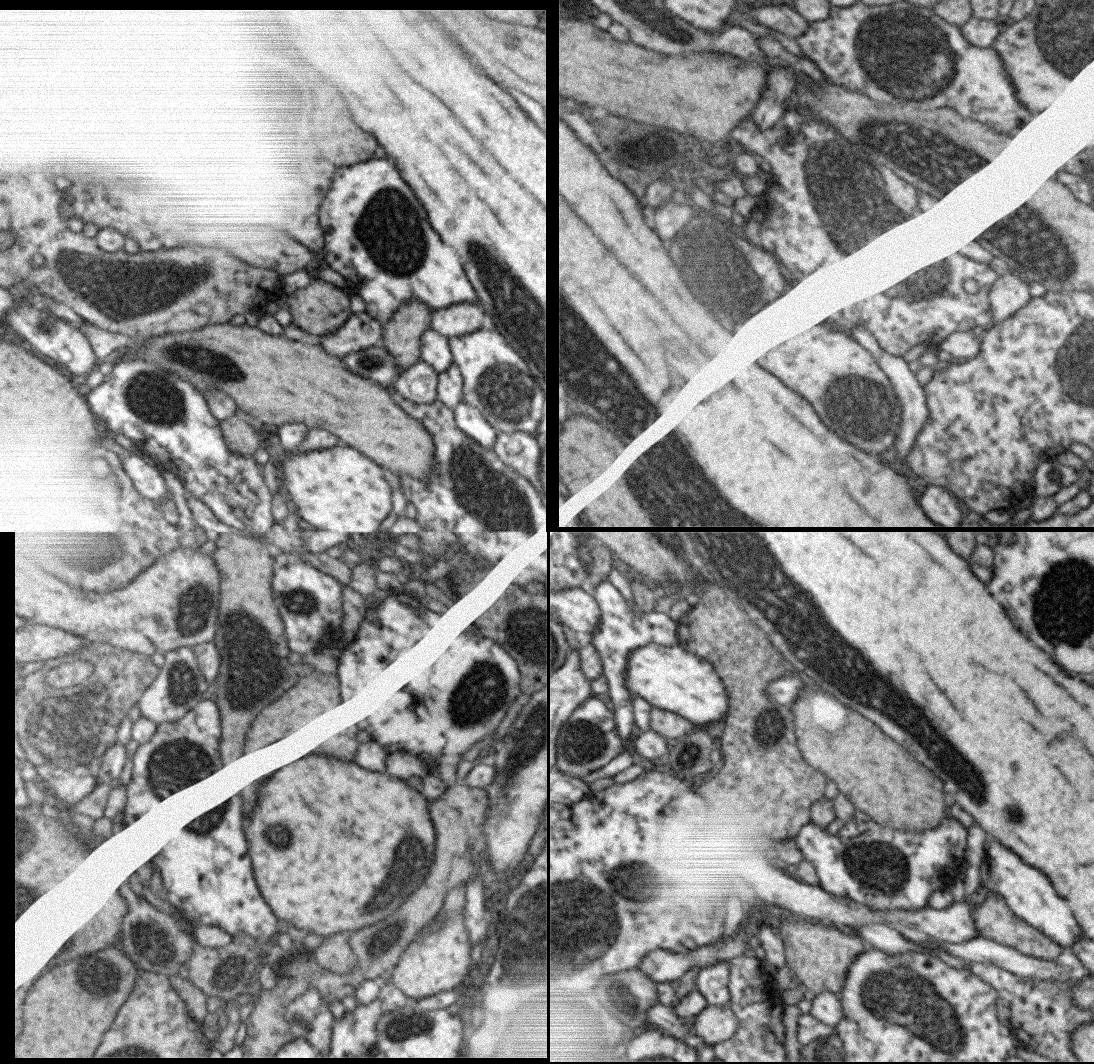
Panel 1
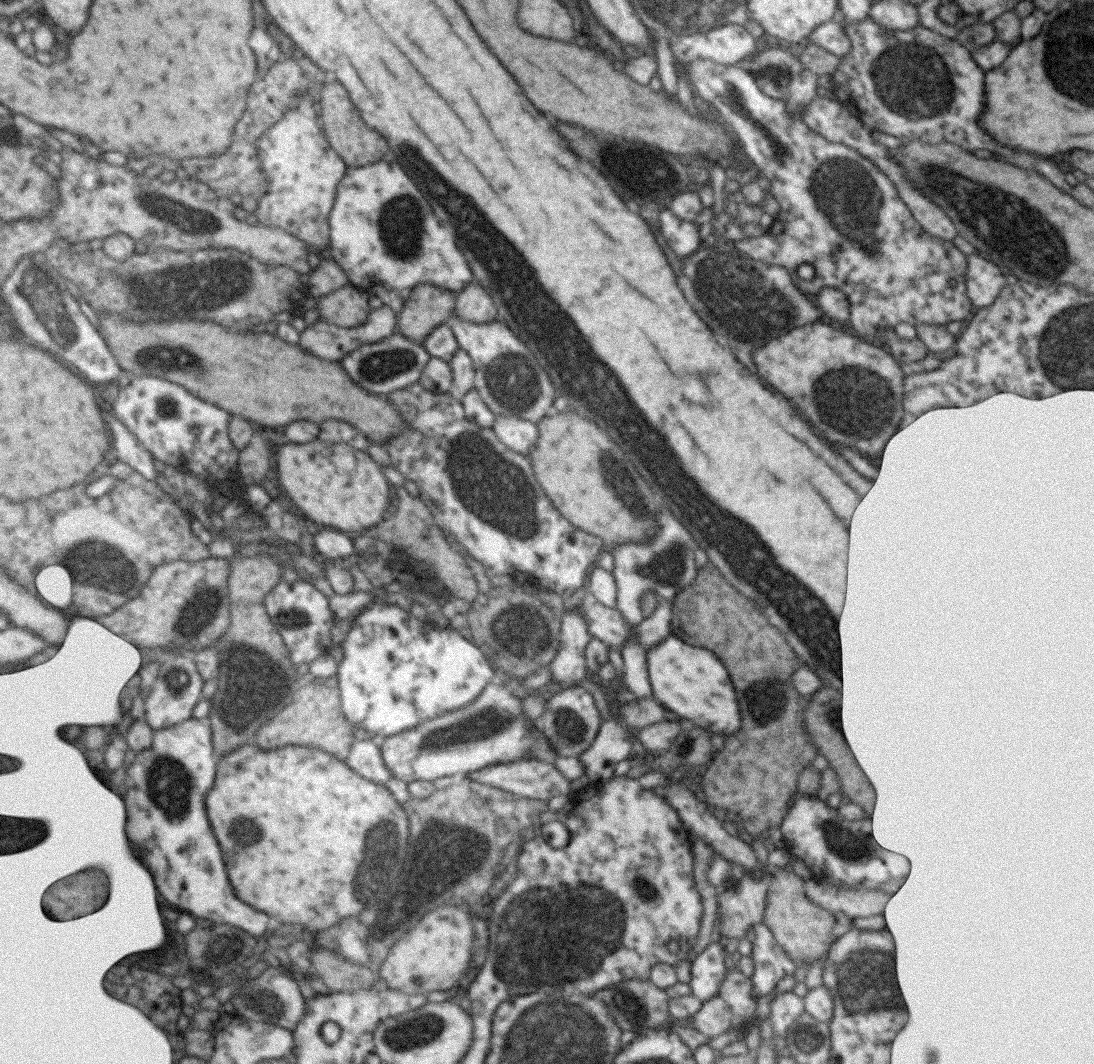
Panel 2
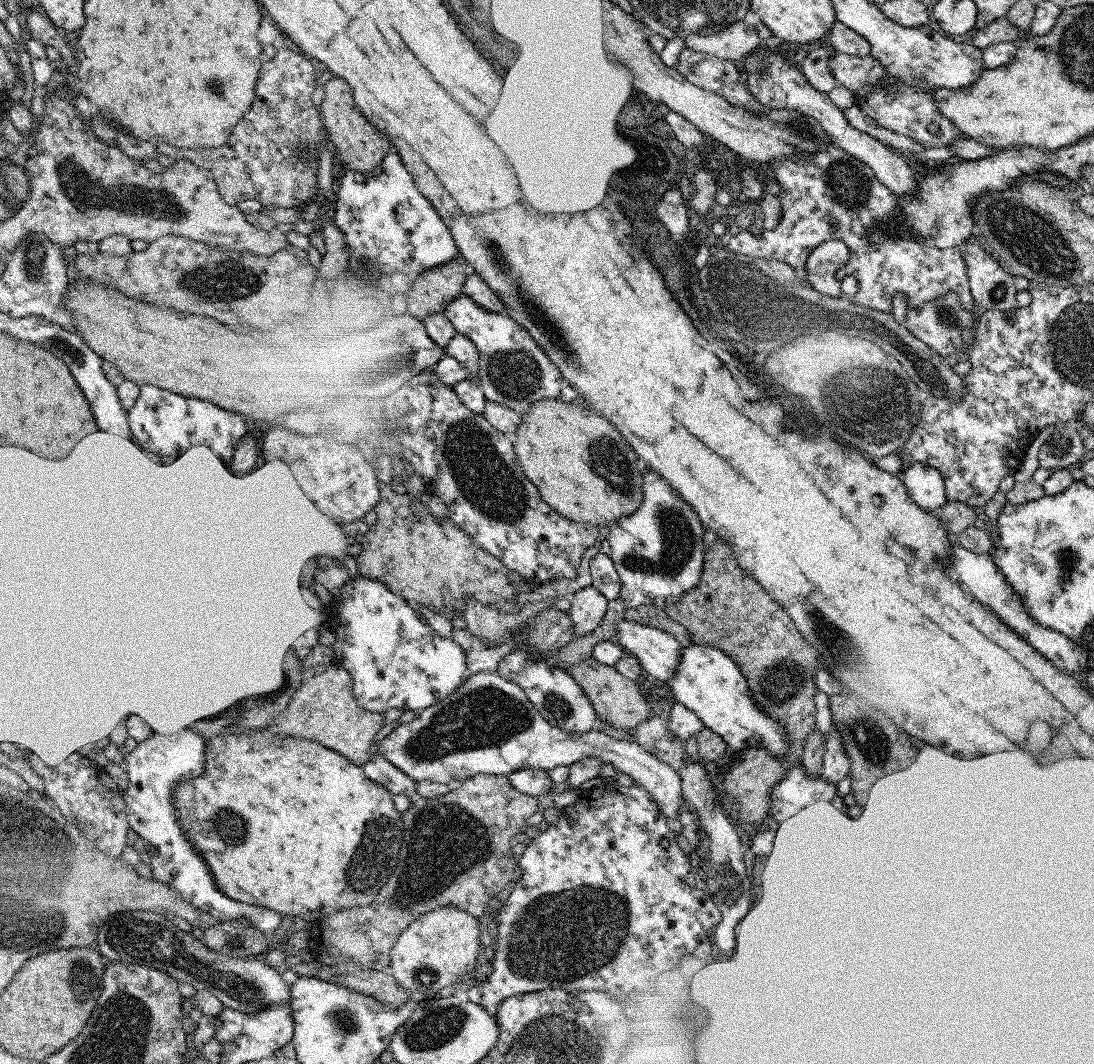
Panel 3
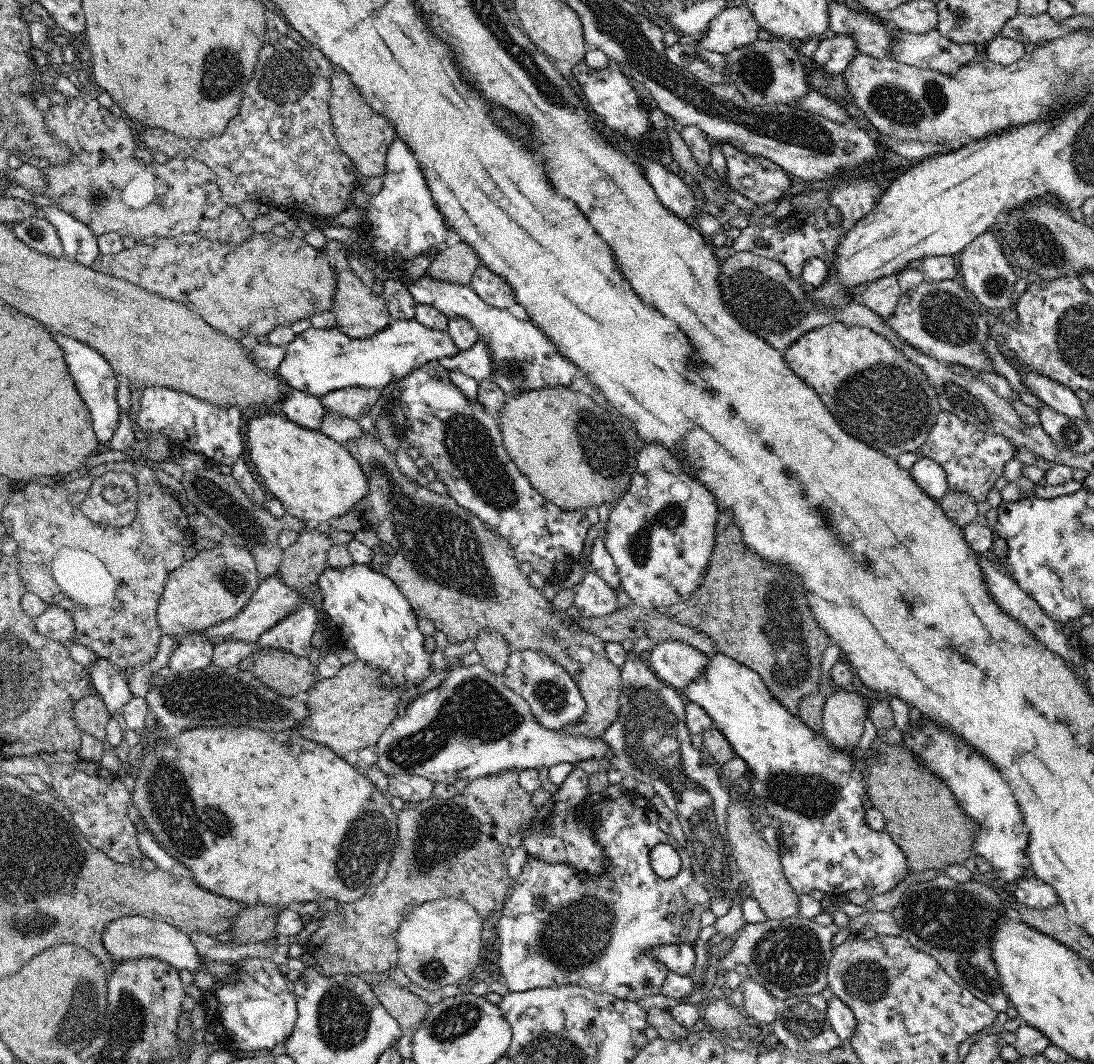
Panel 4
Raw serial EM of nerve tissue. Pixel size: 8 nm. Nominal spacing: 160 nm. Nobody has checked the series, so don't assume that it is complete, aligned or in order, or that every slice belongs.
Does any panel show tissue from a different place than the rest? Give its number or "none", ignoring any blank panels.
none

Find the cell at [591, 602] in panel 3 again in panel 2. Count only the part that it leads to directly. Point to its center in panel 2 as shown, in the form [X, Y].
[569, 664]

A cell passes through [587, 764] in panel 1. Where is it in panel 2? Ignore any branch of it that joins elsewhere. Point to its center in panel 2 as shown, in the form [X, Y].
[570, 720]

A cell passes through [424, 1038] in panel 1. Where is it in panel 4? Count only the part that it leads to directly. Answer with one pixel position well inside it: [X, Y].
[464, 1033]

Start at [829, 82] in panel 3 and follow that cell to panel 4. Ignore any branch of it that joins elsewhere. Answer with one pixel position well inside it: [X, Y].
[832, 54]

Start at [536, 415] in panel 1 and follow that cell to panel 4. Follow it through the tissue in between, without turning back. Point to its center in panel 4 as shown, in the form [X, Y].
[523, 360]

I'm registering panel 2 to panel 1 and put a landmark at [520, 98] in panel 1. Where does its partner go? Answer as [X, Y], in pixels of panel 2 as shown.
[539, 109]

